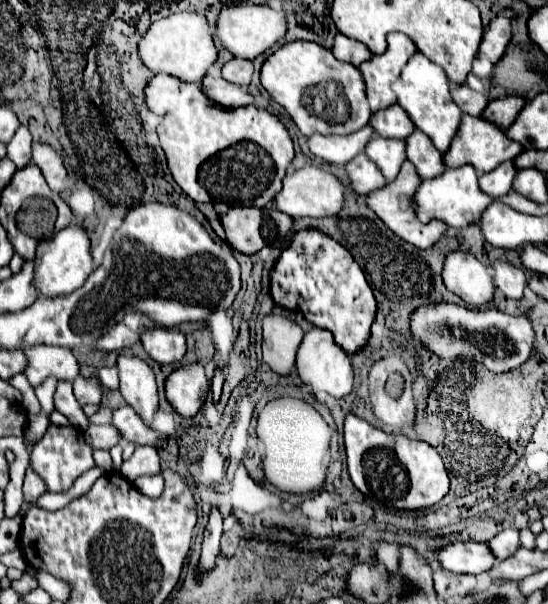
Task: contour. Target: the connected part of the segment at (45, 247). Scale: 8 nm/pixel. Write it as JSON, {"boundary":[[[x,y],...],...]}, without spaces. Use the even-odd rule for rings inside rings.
{"boundary":[[[67,225],[55,237],[39,241],[35,255],[35,287],[43,297],[73,293],[85,283],[91,271],[93,271],[91,239],[83,225]]]}

